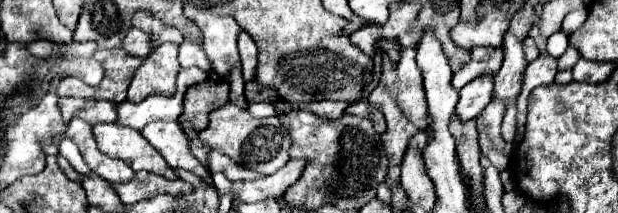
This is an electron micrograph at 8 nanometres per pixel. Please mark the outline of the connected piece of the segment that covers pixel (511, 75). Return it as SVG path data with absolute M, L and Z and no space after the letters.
M508 32L504 36L504 64L494 76L492 100L502 100L504 104L510 104L510 100L516 100L522 88L524 70L526 70L526 60L524 60L522 42Z

